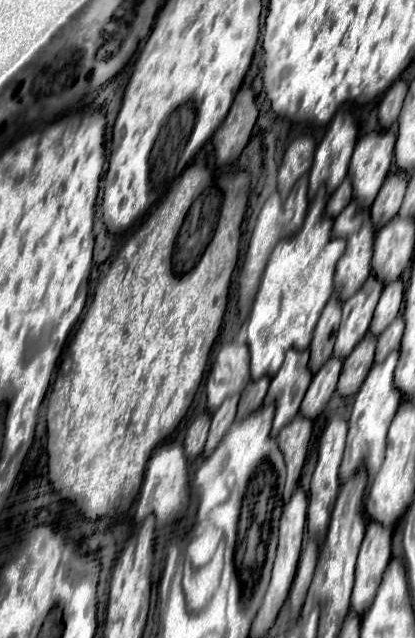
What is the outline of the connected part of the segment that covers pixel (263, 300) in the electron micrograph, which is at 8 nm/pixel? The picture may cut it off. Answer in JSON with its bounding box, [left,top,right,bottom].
[247,187,345,381]

